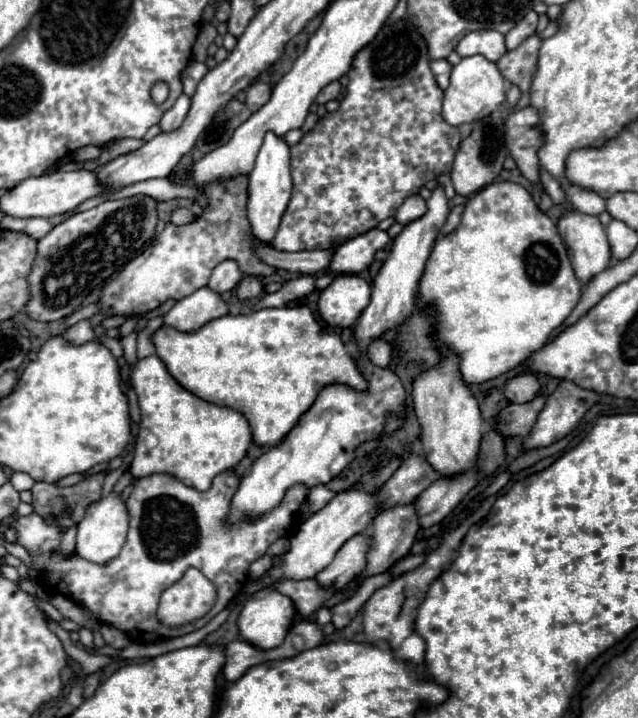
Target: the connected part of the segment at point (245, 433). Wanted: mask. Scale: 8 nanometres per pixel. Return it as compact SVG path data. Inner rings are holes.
M157 355L137 361L131 381L141 409L135 455L129 467L135 479L165 473L187 487L207 491L219 473L237 467L237 463L245 457L247 447L251 445L247 419L239 411L207 403L185 391L169 375L165 363Z

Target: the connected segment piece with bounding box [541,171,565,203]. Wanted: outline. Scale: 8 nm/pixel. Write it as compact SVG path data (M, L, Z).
M541 171L541 183L543 183L547 195L549 195L555 203L565 203L565 193L563 193L563 189L559 187L559 183L557 183L549 173Z

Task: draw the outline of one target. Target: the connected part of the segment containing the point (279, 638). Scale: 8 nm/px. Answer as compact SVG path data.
M267 589L257 591L247 599L237 619L237 627L245 641L269 651L283 643L293 617L293 601L275 589Z

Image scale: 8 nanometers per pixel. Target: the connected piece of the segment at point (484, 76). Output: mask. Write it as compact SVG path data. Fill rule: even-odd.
M471 55L471 57L463 57L461 63L453 67L451 83L445 91L441 115L449 125L459 127L463 123L473 123L477 119L487 117L503 101L505 101L505 81L497 71L497 65L487 61L483 55Z

